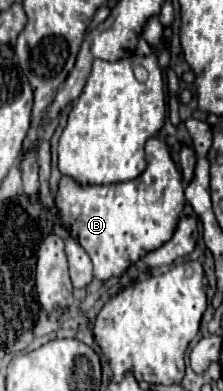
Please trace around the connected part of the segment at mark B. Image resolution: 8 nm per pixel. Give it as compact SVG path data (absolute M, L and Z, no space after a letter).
M157 136L149 138L145 144L145 156L147 156L147 168L135 180L129 180L129 182L119 182L119 184L111 184L111 186L81 186L67 176L61 178L59 192L55 196L55 204L61 212L63 222L69 226L71 236L89 254L91 262L93 262L93 274L99 280L119 278L131 264L141 260L147 252L163 246L173 236L173 232L175 232L173 224L179 222L181 210L185 206L183 176L177 170L175 162L171 160L167 144L163 140L159 140Z

